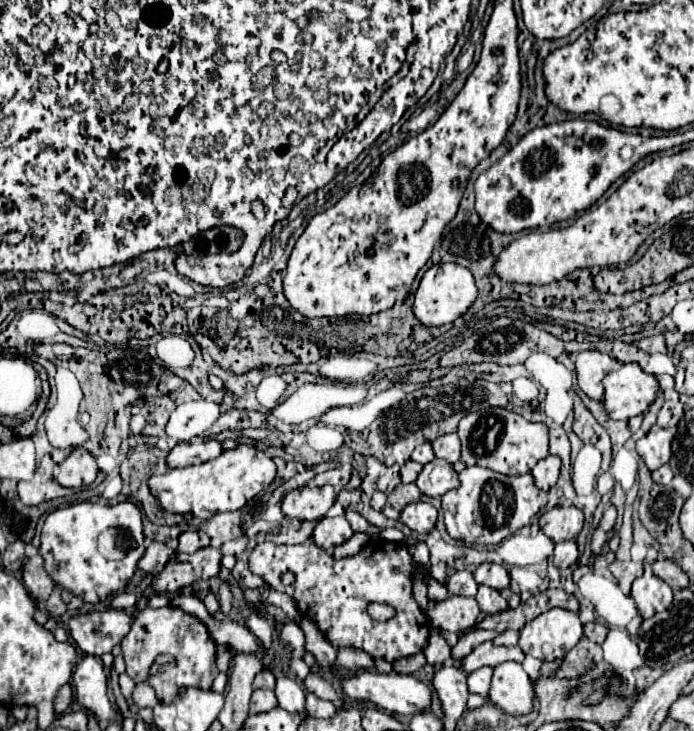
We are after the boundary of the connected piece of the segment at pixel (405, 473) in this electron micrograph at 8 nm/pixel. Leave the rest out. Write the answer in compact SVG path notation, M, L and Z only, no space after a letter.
M413 460L405 462L403 468L401 468L401 482L415 482L417 474L421 472L421 468L423 468L423 466L417 464L417 462L413 462Z

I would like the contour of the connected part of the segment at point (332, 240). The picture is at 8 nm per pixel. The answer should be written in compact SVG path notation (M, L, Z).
M495 6L493 14L491 14L491 20L485 28L485 40L483 40L483 52L481 52L481 58L479 58L479 64L475 66L475 70L469 74L467 82L465 82L459 96L451 102L451 106L441 114L441 118L429 126L425 132L417 134L415 138L411 138L407 144L403 144L401 148L397 148L395 152L391 152L377 168L377 176L367 180L361 188L359 188L359 194L353 196L353 190L343 196L335 206L331 206L329 210L313 216L307 224L307 228L303 230L303 234L299 236L299 240L295 242L293 246L293 252L289 256L289 262L287 262L287 272L285 272L285 278L283 278L283 292L285 292L285 298L287 302L291 304L291 308L295 312L299 312L301 316L305 318L331 318L331 316L347 316L347 314L377 314L377 312L383 312L383 310L389 310L395 302L401 302L405 300L405 296L409 294L411 290L411 284L417 276L417 272L425 266L425 262L429 260L431 252L433 252L433 246L435 242L441 238L441 232L443 228L455 218L455 212L459 208L459 202L461 202L461 196L465 192L465 186L467 186L467 180L469 180L469 174L471 170L483 160L487 158L505 138L509 126L513 124L515 120L515 114L517 114L517 104L519 104L519 94L521 94L521 74L519 74L519 54L517 54L517 18L515 18L515 12L513 12L513 6Z

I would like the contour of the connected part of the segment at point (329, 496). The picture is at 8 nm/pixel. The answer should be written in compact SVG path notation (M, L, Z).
M333 486L323 488L297 488L285 494L283 498L283 512L287 518L297 520L321 520L327 510L335 504L335 490Z

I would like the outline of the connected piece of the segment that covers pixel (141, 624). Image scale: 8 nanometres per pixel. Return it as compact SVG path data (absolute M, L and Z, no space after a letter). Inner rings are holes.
M147 606L145 610L141 610L133 620L131 632L123 638L121 650L123 650L123 658L127 666L127 676L133 678L133 682L141 682L149 678L149 670L157 662L159 656L173 658L173 664L159 666L157 674L149 678L161 702L171 700L171 696L175 696L175 692L185 686L211 688L219 672L215 666L215 644L205 624L199 618L185 614L183 610L173 608L173 606L167 606L167 608Z

